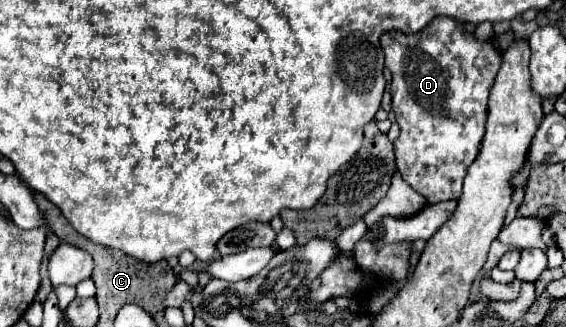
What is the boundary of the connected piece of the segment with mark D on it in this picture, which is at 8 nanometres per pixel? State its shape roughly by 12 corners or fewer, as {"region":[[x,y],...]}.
{"region":[[440,16],[384,32],[394,154],[458,200],[484,138],[496,44]]}

